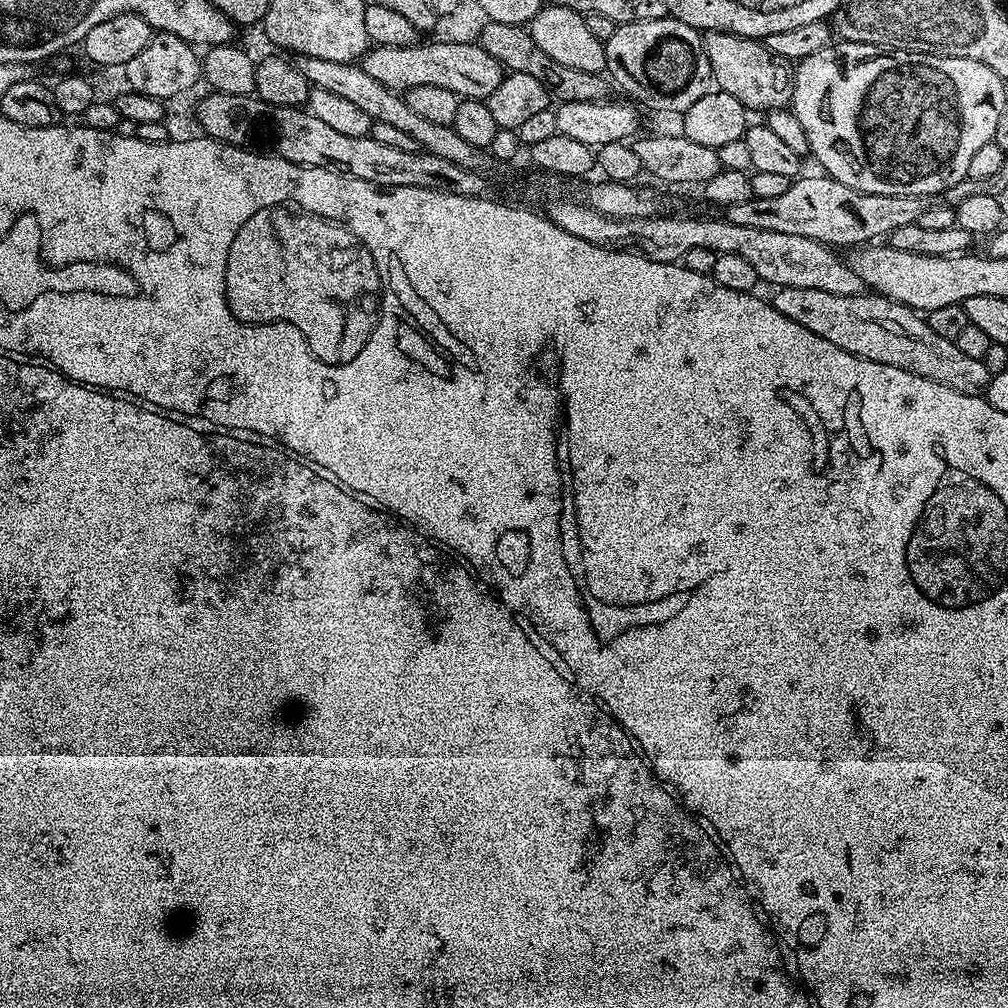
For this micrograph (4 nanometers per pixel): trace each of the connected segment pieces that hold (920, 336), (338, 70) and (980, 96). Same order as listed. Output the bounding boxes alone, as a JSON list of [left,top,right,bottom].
[[770,288,989,396],[295,56,490,173],[790,40,1006,196]]

